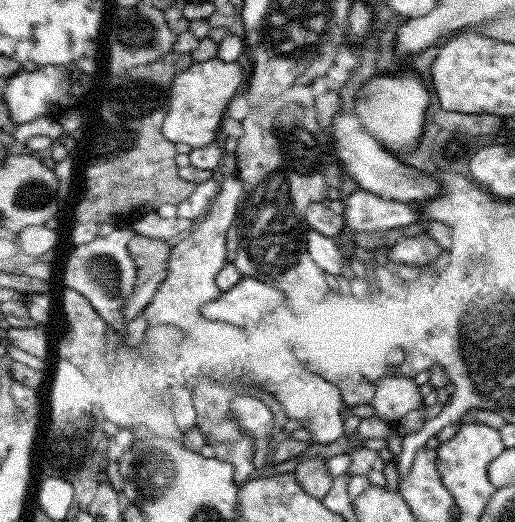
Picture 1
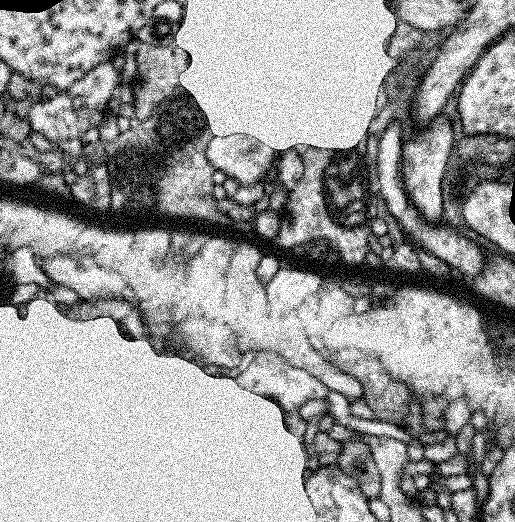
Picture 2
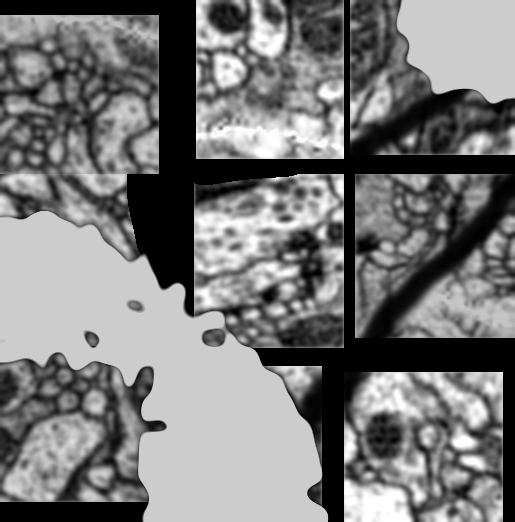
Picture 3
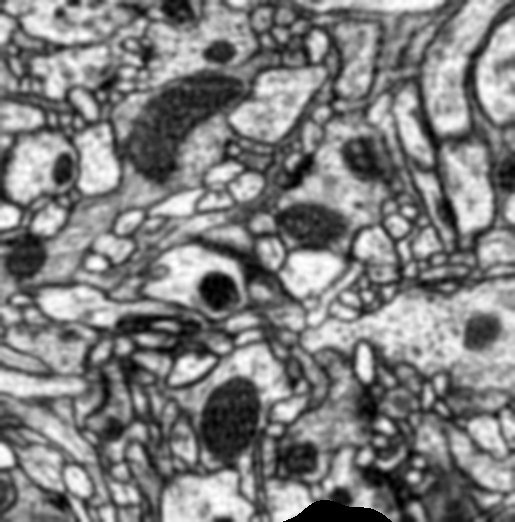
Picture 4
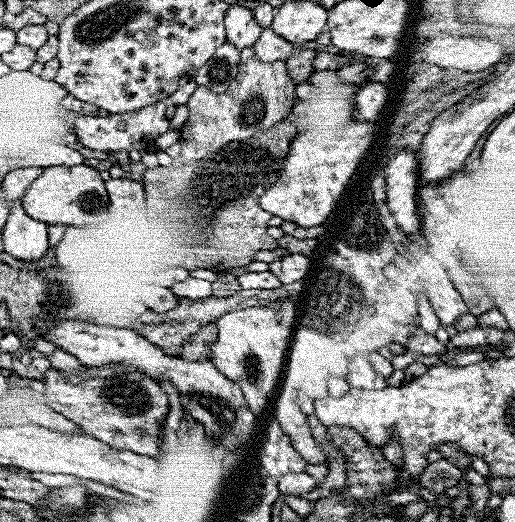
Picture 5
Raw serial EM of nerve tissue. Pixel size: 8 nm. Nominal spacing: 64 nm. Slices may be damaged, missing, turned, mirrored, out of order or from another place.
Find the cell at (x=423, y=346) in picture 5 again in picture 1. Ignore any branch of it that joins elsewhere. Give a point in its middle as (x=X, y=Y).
(x=387, y=283)

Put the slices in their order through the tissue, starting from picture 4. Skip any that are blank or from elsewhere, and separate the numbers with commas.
4, 5, 2, 3, 1

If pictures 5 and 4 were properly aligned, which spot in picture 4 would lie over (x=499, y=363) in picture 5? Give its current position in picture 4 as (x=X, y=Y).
(x=459, y=291)

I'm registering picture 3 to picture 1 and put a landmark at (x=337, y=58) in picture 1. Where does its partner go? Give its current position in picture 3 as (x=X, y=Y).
(x=394, y=87)

